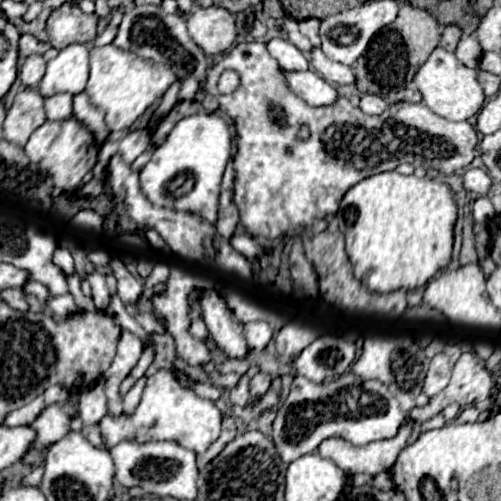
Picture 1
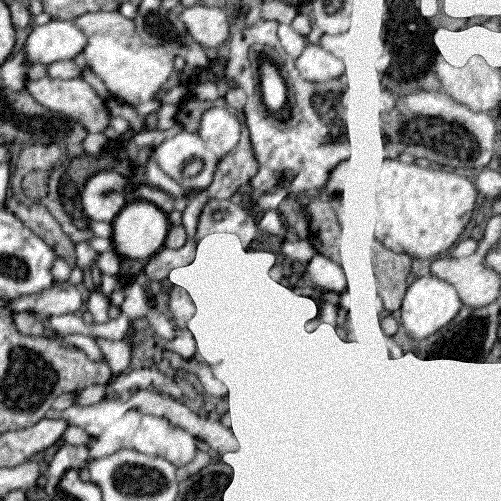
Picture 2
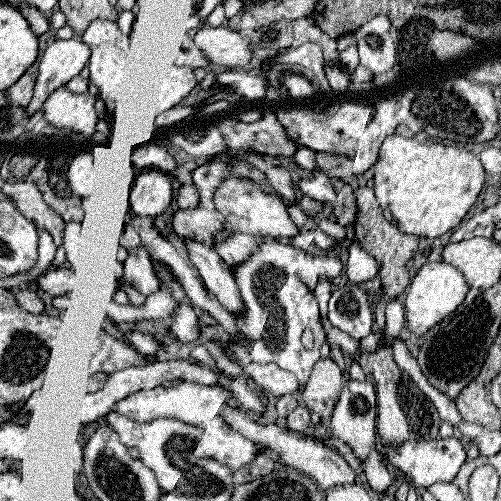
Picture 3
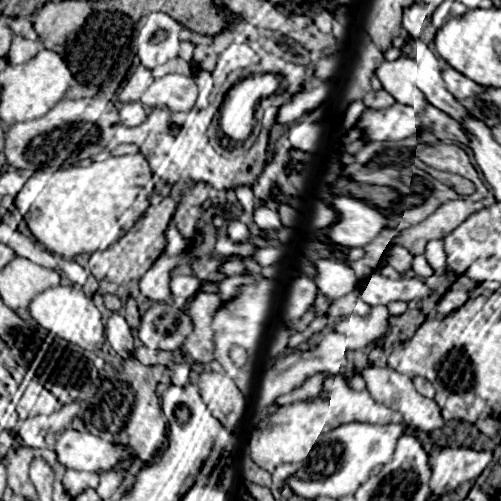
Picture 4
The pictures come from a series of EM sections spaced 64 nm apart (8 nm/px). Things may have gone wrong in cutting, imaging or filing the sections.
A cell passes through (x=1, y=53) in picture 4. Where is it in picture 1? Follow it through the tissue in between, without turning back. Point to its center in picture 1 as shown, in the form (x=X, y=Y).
(x=492, y=33)

